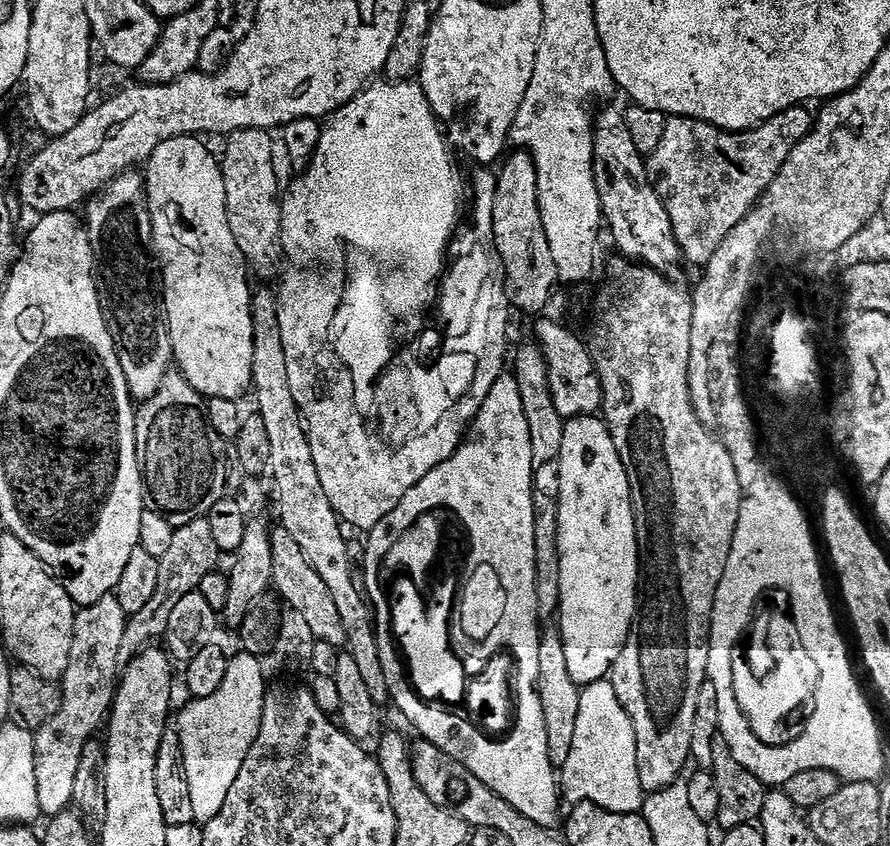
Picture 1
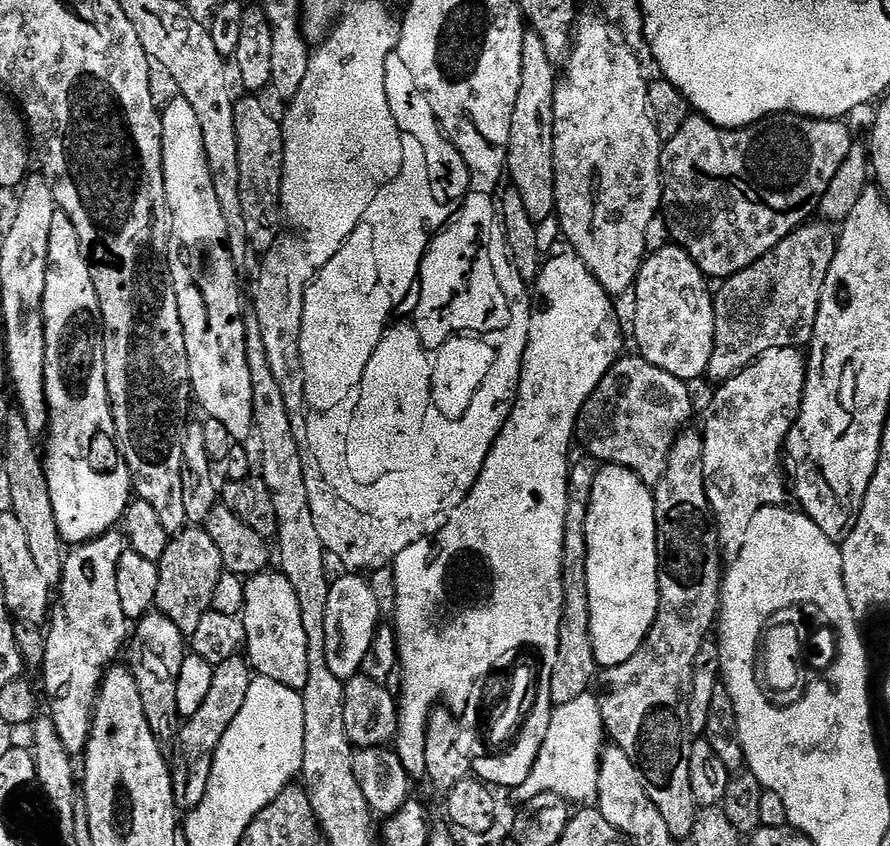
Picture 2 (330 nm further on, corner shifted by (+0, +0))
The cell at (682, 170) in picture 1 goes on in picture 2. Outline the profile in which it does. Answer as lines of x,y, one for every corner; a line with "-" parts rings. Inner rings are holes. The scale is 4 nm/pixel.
781,114
767,116
759,124
751,124
749,128
719,128
718,125
709,122
705,116
689,115
686,126
682,126
682,130
678,130
678,134
674,134
674,138
666,141
660,150
660,179
664,186
664,193
660,199
662,220
664,216
664,224
668,227
669,234
676,239
673,241
684,249
684,253
699,266
705,277
713,281
716,279
716,282
723,282
729,276
749,268
758,258
774,250
778,242
785,240
794,229
811,221
817,215
821,198
826,194
830,182
834,182
834,174
838,174
838,166
846,162
846,154
850,154
854,143
854,137
848,133
848,128
844,124
847,123
840,120
813,120
811,116

